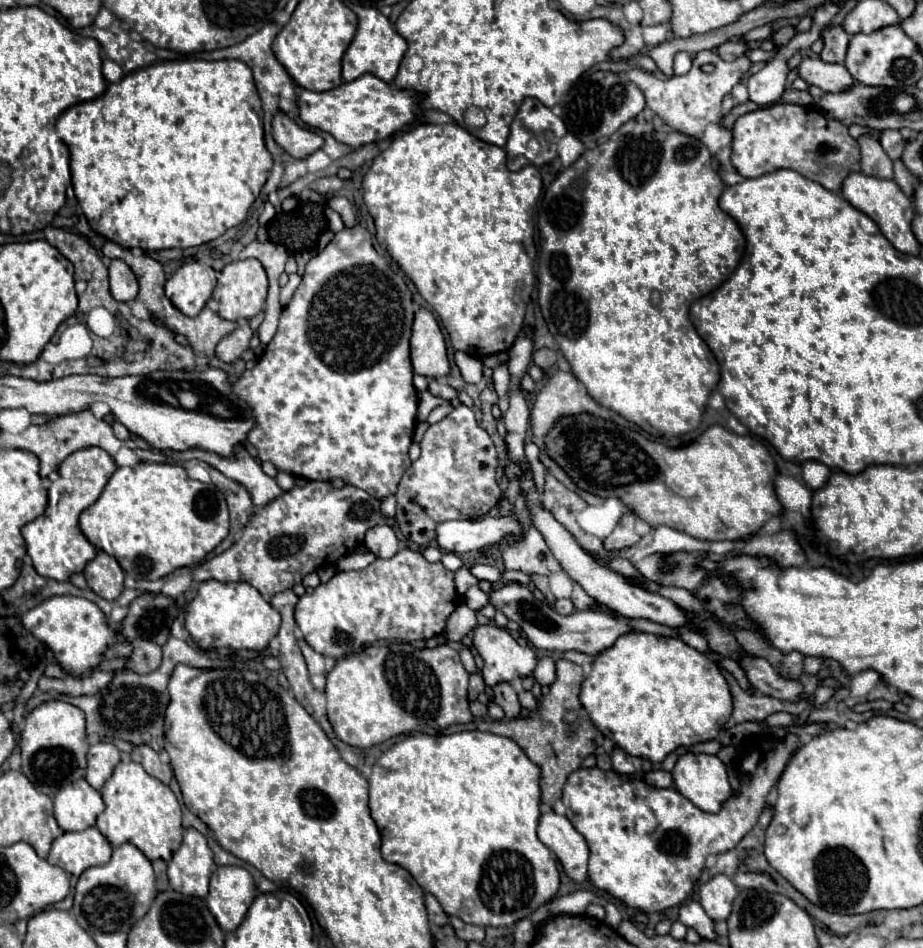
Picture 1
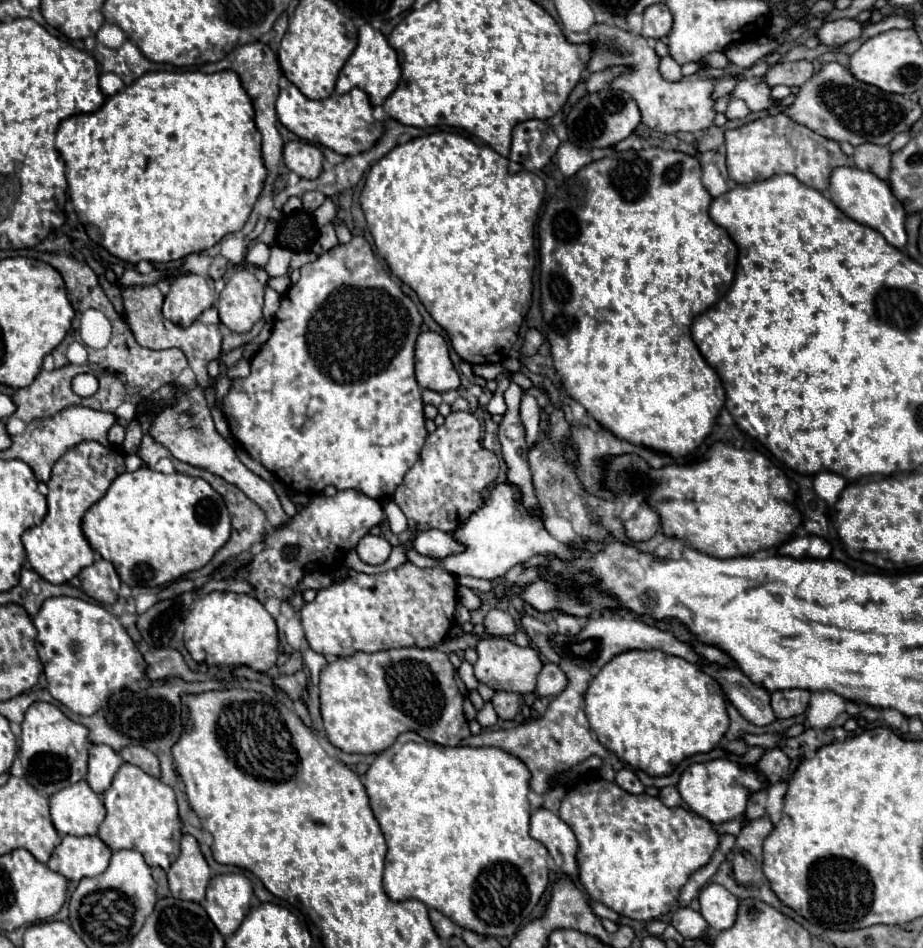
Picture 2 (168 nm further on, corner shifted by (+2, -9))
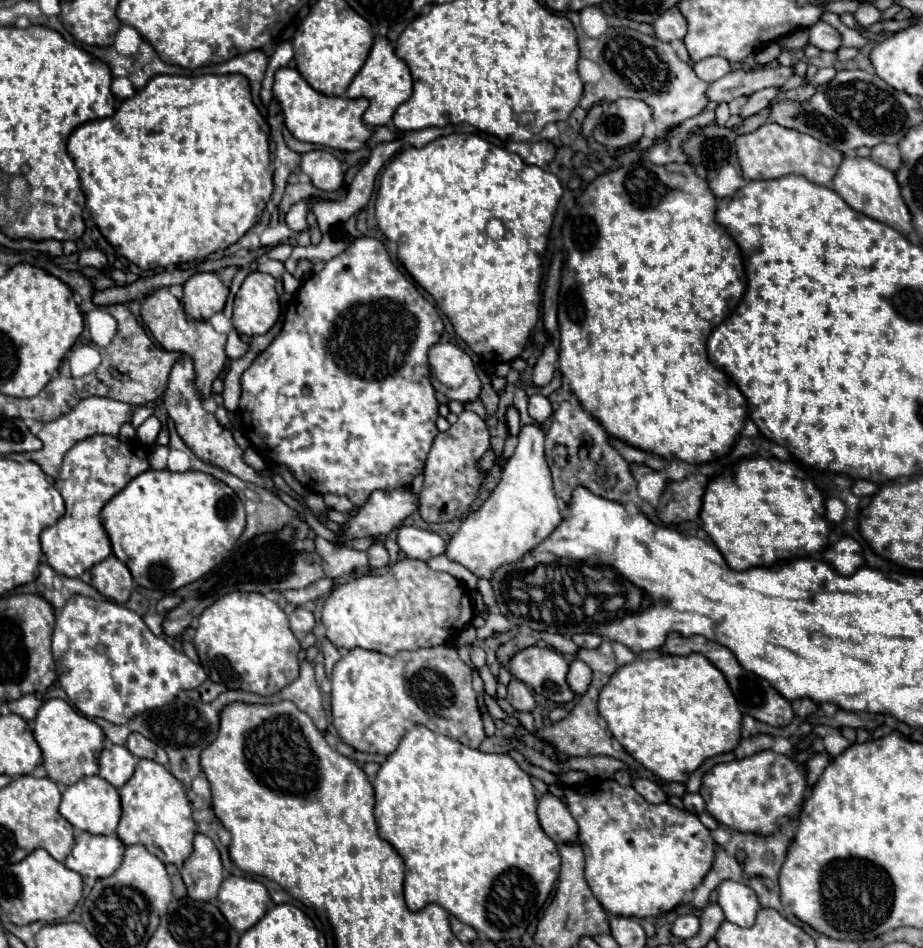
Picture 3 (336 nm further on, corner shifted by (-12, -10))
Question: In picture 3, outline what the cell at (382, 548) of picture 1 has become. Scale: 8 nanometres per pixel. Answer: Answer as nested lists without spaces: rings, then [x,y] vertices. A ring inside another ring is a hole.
[[[380,542],[372,544],[372,546],[366,550],[366,554],[368,554],[368,562],[370,562],[372,568],[386,568],[386,566],[390,564],[388,552],[386,552],[386,548],[384,548]]]

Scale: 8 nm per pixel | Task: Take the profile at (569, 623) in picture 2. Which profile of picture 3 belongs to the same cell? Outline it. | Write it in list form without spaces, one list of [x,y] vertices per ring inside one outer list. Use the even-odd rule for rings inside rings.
[[[578,634],[578,636],[574,636],[572,640],[574,640],[576,646],[580,646],[580,648],[588,648],[588,650],[598,648],[600,642],[602,642],[602,638],[596,636],[596,634]]]

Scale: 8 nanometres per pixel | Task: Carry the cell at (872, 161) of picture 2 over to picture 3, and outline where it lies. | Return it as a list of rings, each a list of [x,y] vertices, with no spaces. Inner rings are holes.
[[[878,144],[872,148],[872,160],[892,172],[896,172],[902,164],[900,160],[900,150],[894,144]]]

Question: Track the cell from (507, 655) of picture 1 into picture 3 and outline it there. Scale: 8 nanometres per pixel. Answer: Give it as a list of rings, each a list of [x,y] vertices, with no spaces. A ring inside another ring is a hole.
[[[530,646],[510,660],[508,670],[514,678],[528,684],[534,692],[546,696],[556,704],[574,700],[574,692],[566,682],[568,662],[552,648]]]

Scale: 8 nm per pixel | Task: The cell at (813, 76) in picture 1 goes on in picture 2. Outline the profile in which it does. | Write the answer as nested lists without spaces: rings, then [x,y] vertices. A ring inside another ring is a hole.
[[[794,61],[794,63],[776,63],[768,69],[766,83],[768,85],[788,85],[788,87],[802,87],[806,79],[814,75],[810,61]]]

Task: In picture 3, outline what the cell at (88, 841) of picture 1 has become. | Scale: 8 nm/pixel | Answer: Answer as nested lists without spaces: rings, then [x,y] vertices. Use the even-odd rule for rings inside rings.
[[[76,832],[76,844],[64,864],[82,878],[108,878],[122,864],[124,850],[126,846],[116,834],[94,836]]]

